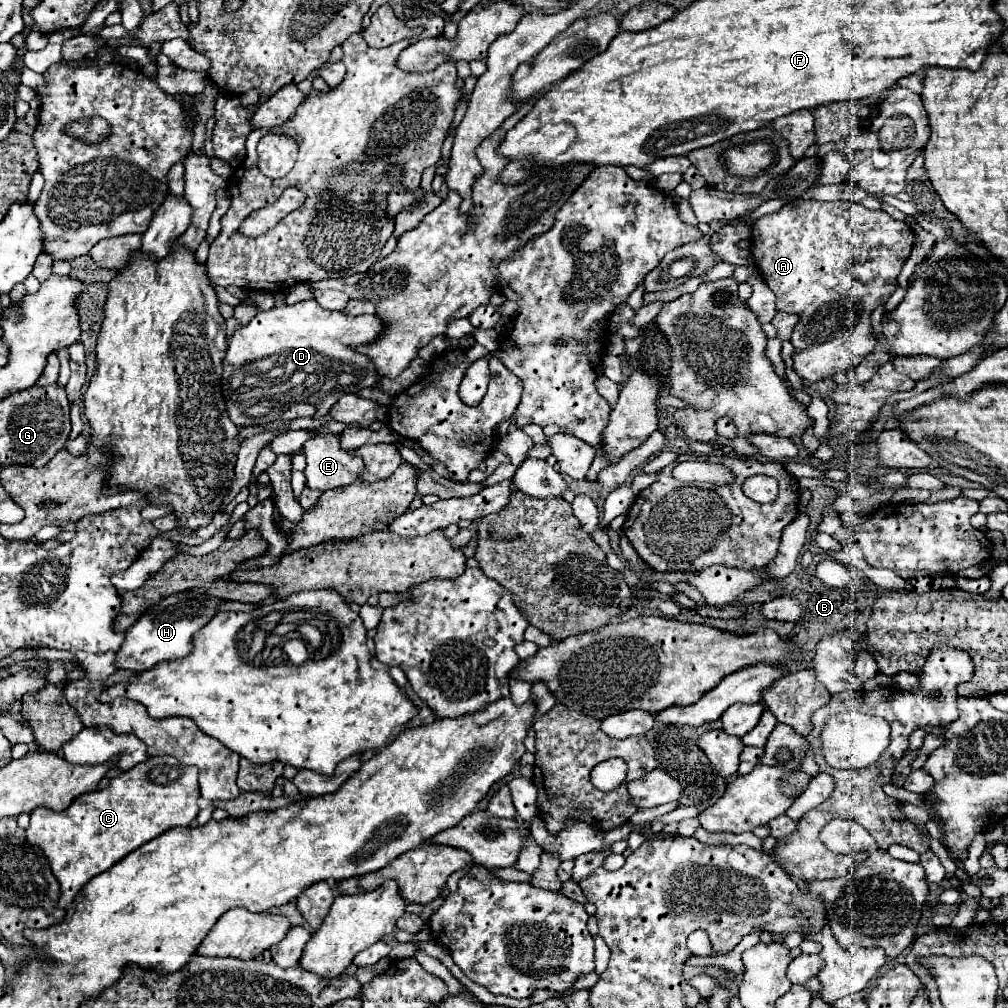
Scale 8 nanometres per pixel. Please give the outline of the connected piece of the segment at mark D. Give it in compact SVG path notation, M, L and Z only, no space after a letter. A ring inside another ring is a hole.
M314 299L294 305L274 305L268 311L258 311L248 325L234 331L224 357L222 391L230 419L238 427L266 425L278 421L286 409L298 403L312 403L316 407L316 417L324 417L340 395L358 393L360 389L372 387L378 381L378 375L368 357L356 353L354 347L372 343L380 331L382 325L376 315L348 317L342 311L322 309ZM264 365L268 365L268 371L274 371L274 377L266 375Z

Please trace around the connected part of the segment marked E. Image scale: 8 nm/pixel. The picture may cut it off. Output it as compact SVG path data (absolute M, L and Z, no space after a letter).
M316 433L316 437L308 439L304 443L304 455L306 455L306 485L310 489L320 489L320 491L328 491L334 487L342 487L348 483L354 483L360 475L360 471L364 469L364 461L358 459L358 455L354 455L352 451L346 451L340 447L342 441L342 433Z

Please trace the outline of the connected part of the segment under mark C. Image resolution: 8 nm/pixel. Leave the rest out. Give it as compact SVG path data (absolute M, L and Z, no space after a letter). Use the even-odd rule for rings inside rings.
M150 757L146 763L140 763L116 777L110 779L108 787L92 793L84 793L76 797L64 811L48 811L46 807L38 807L32 811L30 827L26 829L28 843L40 847L50 861L52 873L60 883L60 899L58 907L66 909L78 895L78 891L102 871L108 871L114 863L126 857L130 851L138 849L140 845L148 843L150 839L158 837L160 833L172 829L174 825L192 825L198 815L198 769L182 765L174 757Z

